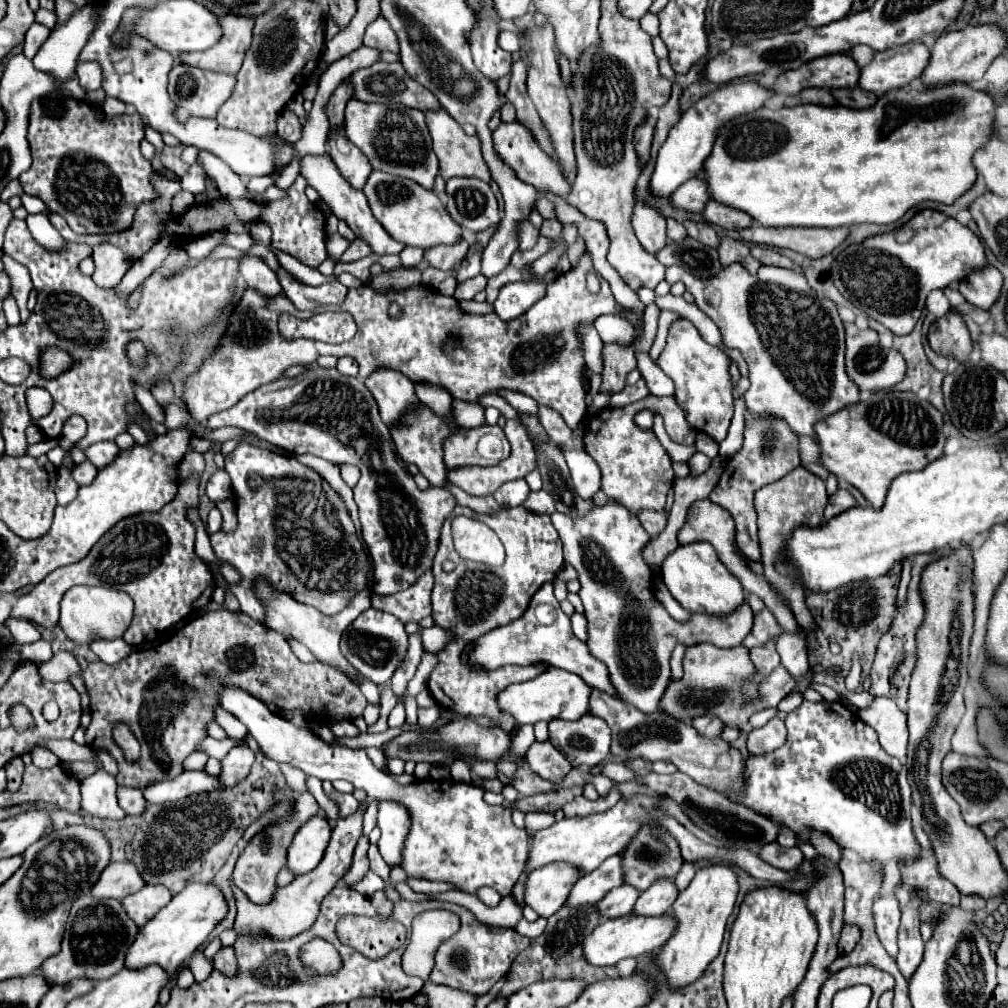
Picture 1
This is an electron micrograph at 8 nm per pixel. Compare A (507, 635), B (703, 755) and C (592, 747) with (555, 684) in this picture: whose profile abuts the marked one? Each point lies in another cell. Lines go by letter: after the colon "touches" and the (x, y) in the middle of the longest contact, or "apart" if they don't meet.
A: touches (574, 673)
B: touches (589, 700)
C: touches (568, 720)

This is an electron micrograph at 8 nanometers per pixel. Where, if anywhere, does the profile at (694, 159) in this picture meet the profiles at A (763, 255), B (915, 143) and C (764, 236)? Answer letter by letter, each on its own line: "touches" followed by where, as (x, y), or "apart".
A: apart
B: touches (722, 128)
C: apart

